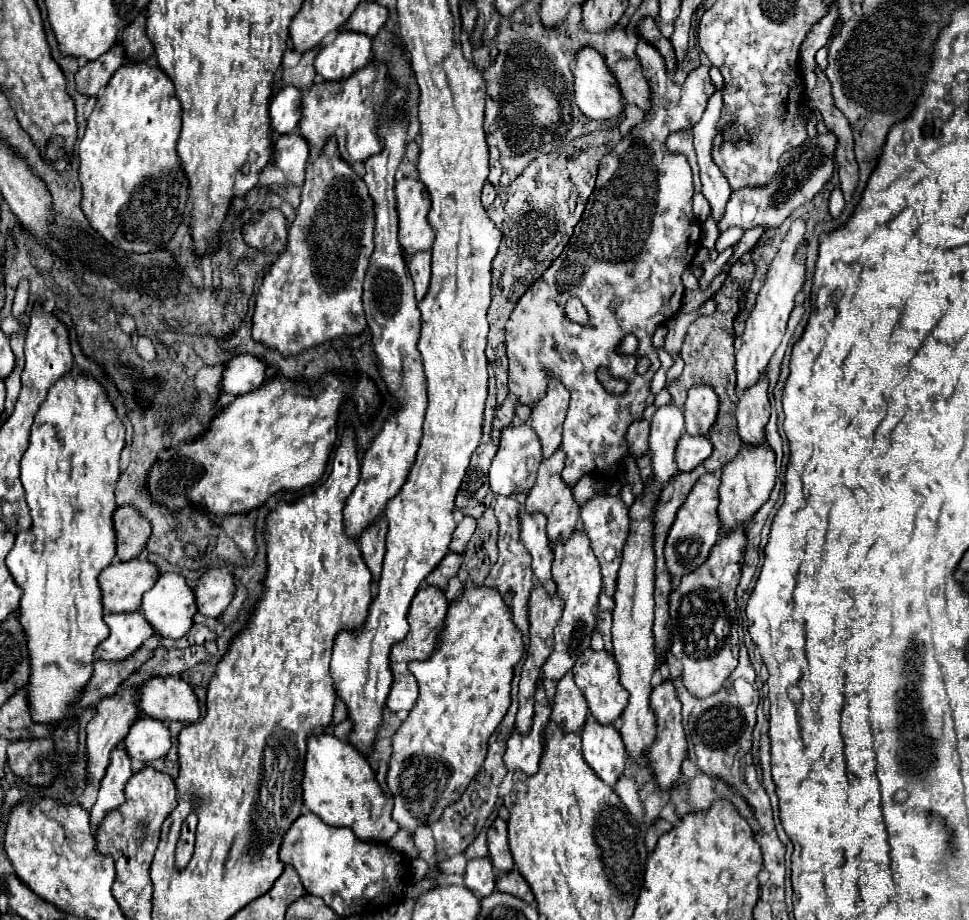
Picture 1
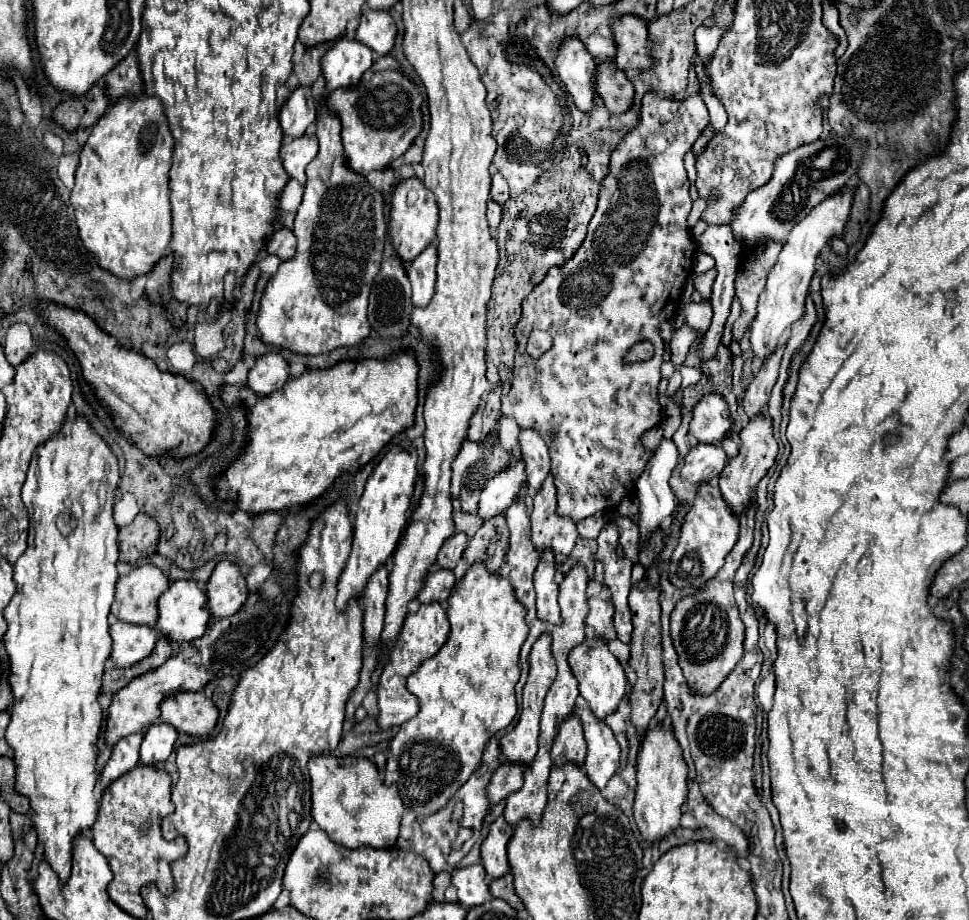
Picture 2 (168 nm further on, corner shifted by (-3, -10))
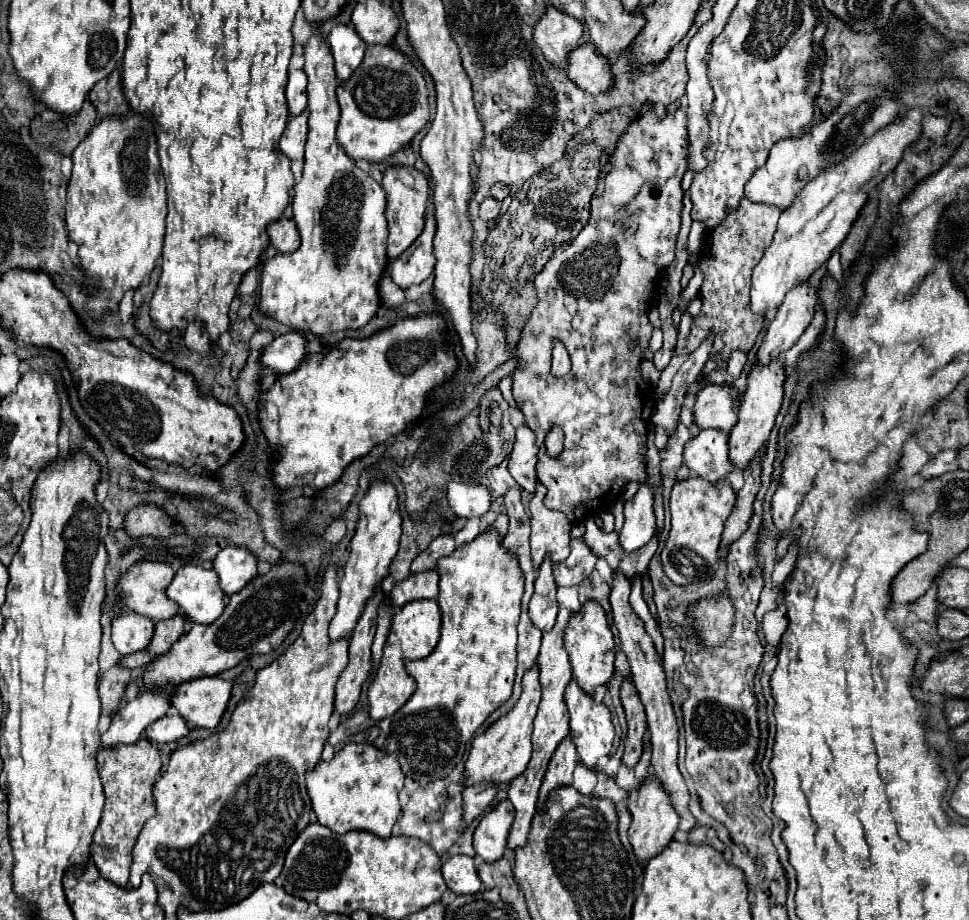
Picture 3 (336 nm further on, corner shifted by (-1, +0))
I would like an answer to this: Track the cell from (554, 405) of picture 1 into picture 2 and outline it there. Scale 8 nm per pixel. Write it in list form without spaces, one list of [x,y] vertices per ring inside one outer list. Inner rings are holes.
[[[523,429],[519,433],[519,445],[521,445],[521,459],[525,461],[525,471],[527,471],[527,485],[539,489],[543,479],[549,475],[551,459],[547,445],[533,429]]]

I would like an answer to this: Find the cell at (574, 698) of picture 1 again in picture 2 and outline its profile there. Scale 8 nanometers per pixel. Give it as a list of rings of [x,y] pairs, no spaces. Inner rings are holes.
[[[575,715],[565,719],[559,727],[559,733],[555,737],[553,749],[551,749],[551,761],[553,765],[565,765],[575,763],[577,767],[583,767],[583,759],[587,755],[585,739],[583,739],[583,727]]]

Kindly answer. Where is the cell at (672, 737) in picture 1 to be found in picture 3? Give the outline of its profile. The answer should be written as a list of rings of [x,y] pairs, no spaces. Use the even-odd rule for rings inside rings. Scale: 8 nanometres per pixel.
[[[651,775],[647,777],[641,787],[637,789],[637,793],[633,795],[633,801],[629,801],[629,811],[633,815],[631,827],[629,827],[629,841],[633,845],[633,851],[637,855],[637,859],[641,863],[647,863],[651,857],[655,857],[657,853],[661,853],[661,849],[665,849],[669,845],[669,841],[673,839],[681,817],[677,815],[669,793],[665,791],[663,783],[659,781],[659,777]]]

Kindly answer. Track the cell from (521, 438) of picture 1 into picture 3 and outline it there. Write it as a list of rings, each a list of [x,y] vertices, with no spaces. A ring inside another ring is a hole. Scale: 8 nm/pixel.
[[[449,483],[447,499],[457,517],[483,517],[491,507],[491,491],[485,485]]]

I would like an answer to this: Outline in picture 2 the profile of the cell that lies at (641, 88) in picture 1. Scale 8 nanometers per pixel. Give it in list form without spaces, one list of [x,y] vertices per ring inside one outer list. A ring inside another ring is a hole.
[[[603,61],[595,71],[595,93],[611,113],[625,113],[633,105],[633,87],[613,61]]]

